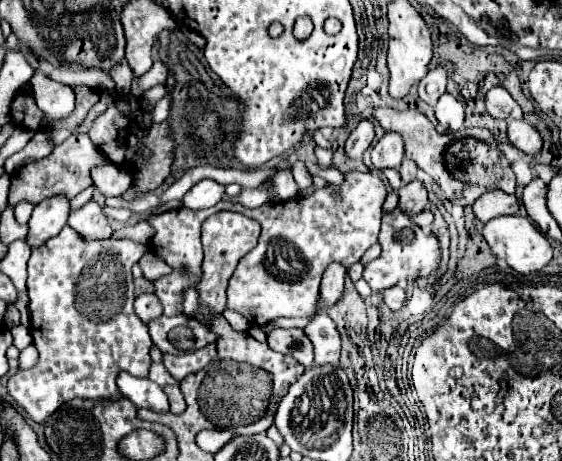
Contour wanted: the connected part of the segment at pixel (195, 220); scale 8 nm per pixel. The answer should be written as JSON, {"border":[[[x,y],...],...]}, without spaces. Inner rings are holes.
{"border":[[[221,201],[215,207],[201,209],[201,211],[193,211],[193,209],[181,207],[181,209],[173,209],[173,211],[161,213],[161,215],[157,215],[157,219],[149,217],[149,223],[155,225],[155,237],[151,239],[153,251],[157,251],[165,259],[165,263],[173,267],[171,275],[165,275],[165,277],[161,277],[161,279],[157,279],[153,283],[155,285],[155,295],[161,299],[165,315],[179,315],[179,313],[183,313],[181,291],[185,287],[193,287],[195,285],[195,279],[199,279],[199,271],[201,271],[201,263],[203,263],[203,247],[201,247],[201,241],[199,241],[201,223],[209,215],[213,215],[217,211],[223,211],[223,209],[229,209],[225,203],[231,203],[231,201]]]}

